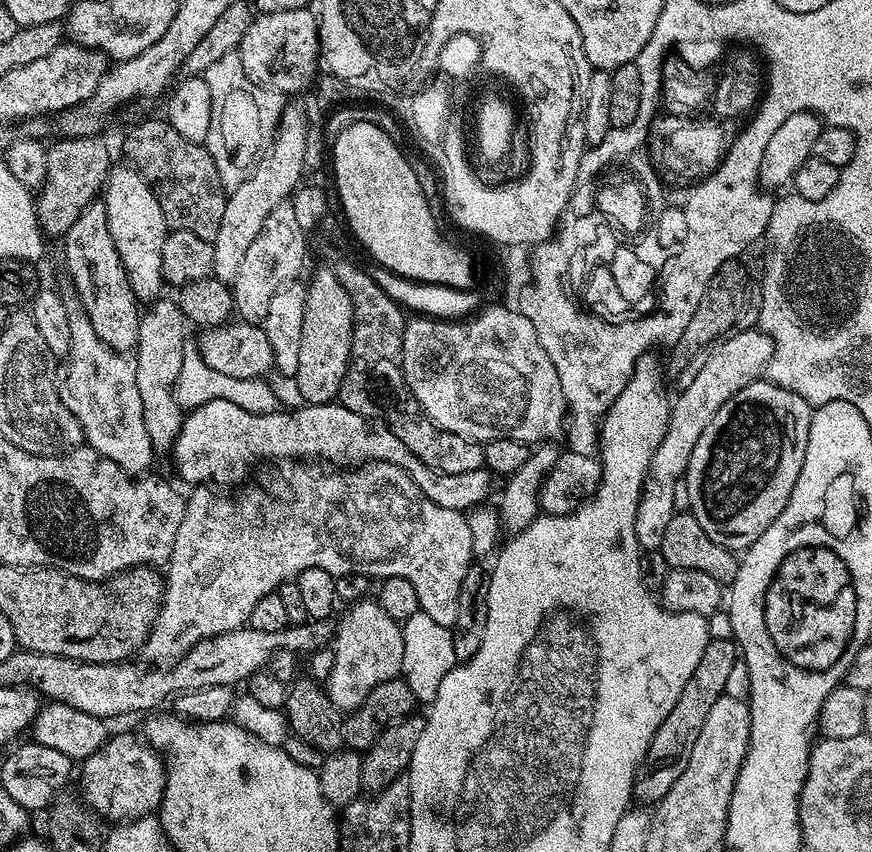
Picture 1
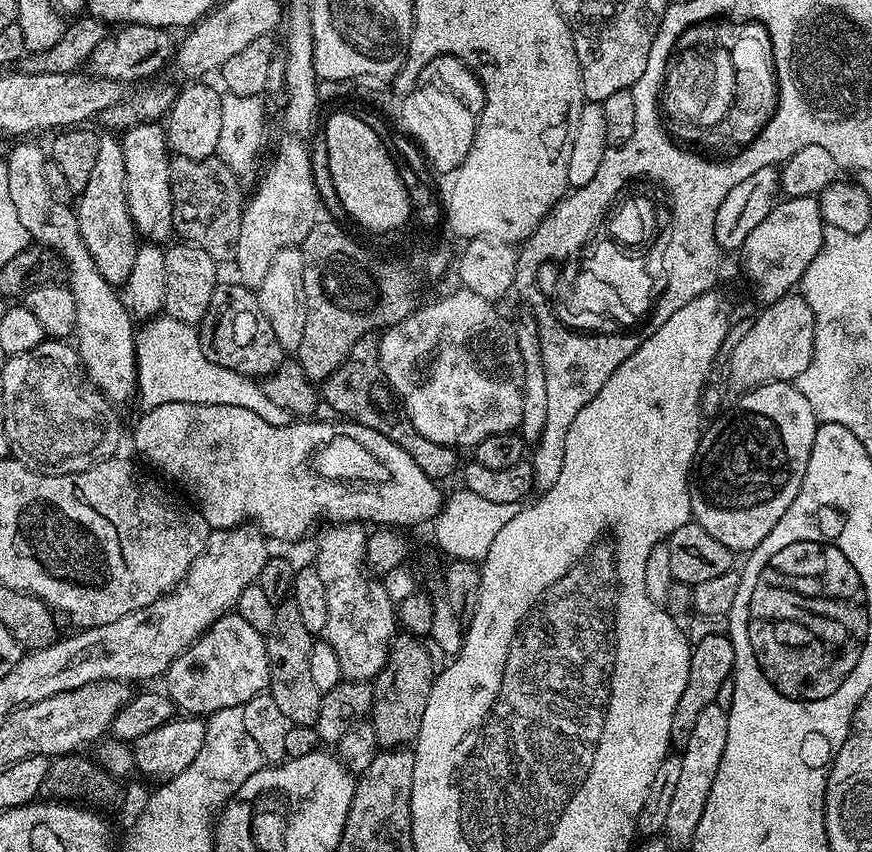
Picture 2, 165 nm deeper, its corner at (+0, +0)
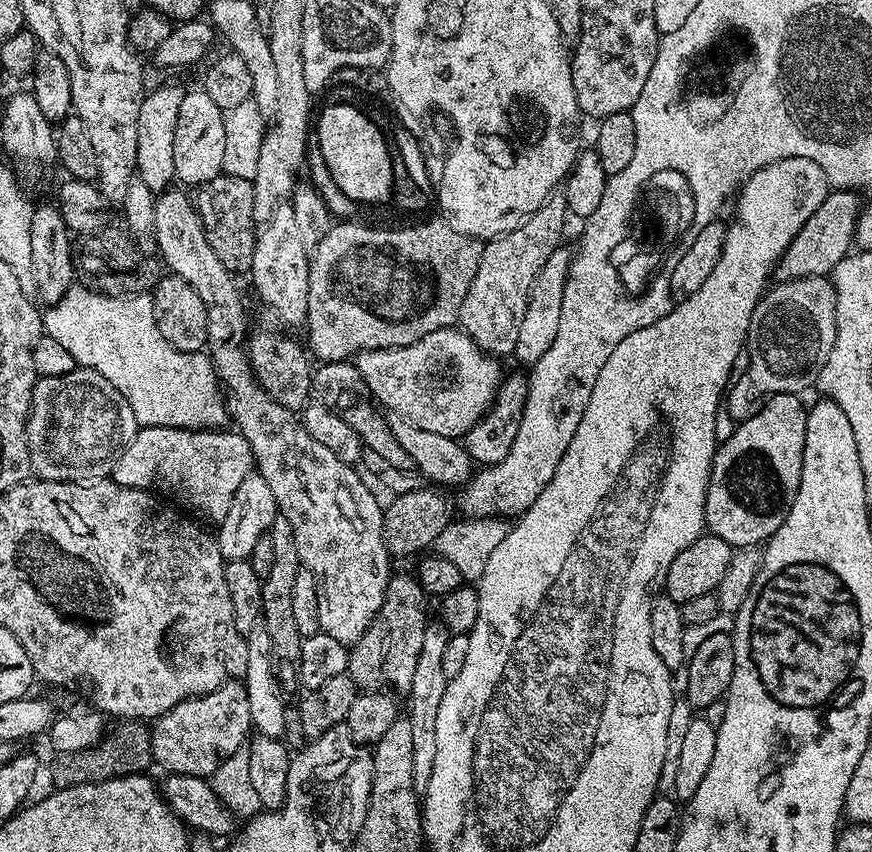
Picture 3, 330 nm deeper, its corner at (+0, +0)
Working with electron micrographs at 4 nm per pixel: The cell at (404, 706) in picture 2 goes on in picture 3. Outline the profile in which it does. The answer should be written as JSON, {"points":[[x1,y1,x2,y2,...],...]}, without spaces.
{"points":[[393,575,389,579,386,594,382,598,382,610,378,610,366,634,362,634,362,638,351,645,348,653,346,675,356,683,357,689,408,693,410,682,414,682,414,665,418,663,418,654,422,650,424,627,430,623,428,603,429,597,416,581,415,575]]}

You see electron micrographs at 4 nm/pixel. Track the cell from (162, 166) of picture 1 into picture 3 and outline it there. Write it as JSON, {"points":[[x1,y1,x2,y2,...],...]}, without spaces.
{"points":[[223,174,215,176,195,189,194,203,202,218,202,230,206,230,206,242,210,242,214,254,222,258,233,274,247,273,252,266,258,231,258,221,254,218,252,181]]}

